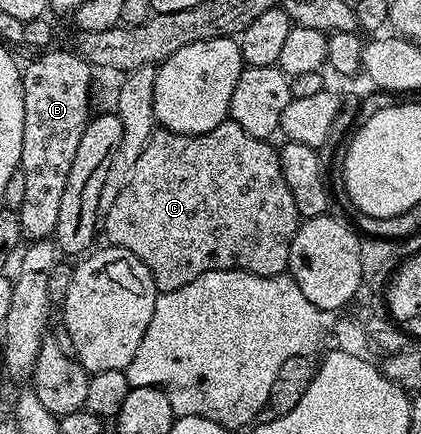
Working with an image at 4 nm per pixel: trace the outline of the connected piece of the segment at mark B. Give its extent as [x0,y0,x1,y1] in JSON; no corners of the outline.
[16,77,92,241]

